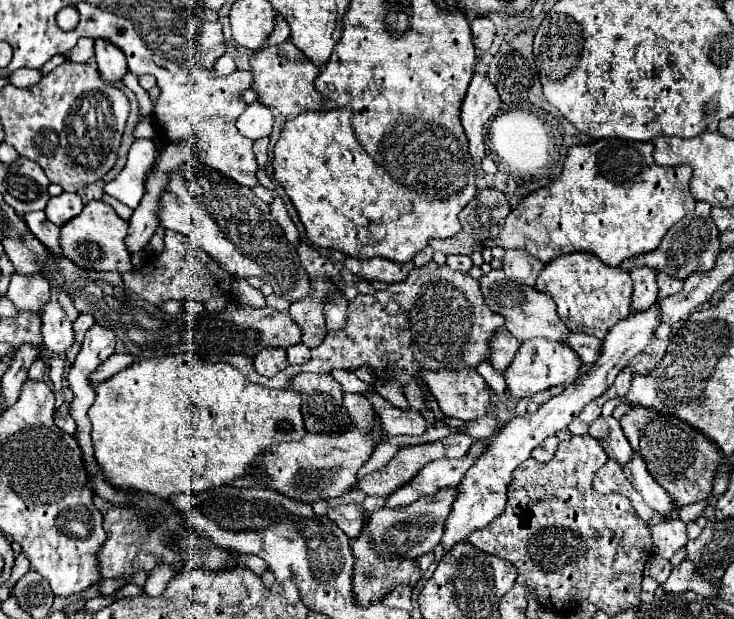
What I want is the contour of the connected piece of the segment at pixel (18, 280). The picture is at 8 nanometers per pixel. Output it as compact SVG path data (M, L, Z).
M14 274L8 288L8 298L14 302L18 310L40 316L42 306L50 298L50 284L40 274L32 274L32 276Z

